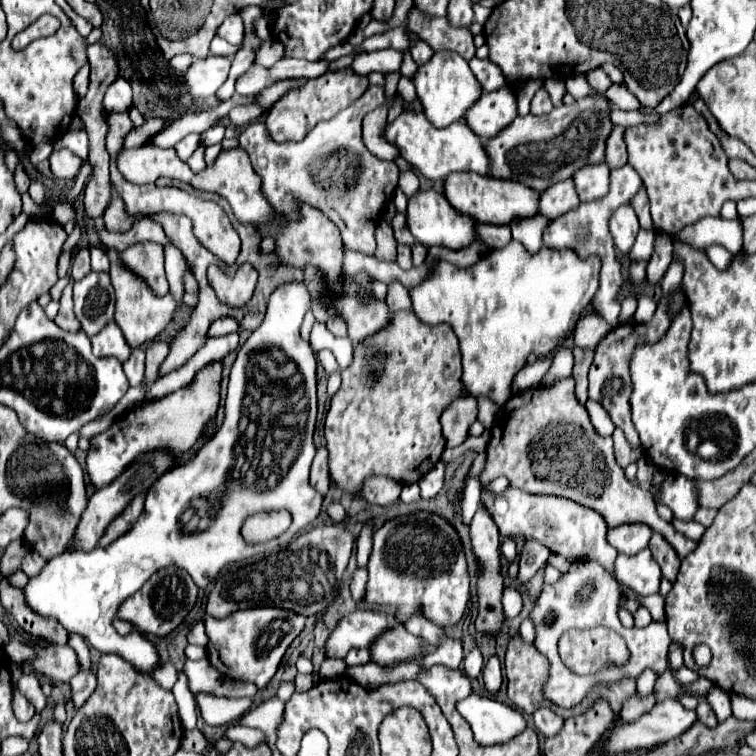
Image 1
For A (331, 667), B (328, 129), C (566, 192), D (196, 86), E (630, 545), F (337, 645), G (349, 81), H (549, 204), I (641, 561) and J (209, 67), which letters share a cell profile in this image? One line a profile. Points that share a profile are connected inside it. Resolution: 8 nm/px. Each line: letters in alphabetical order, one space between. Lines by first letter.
A
B
C H
D J
E
F
G
I

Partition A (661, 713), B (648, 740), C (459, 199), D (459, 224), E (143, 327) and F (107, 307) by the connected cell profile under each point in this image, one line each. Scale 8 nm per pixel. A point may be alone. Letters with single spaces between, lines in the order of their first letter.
A B
C
D
E
F

